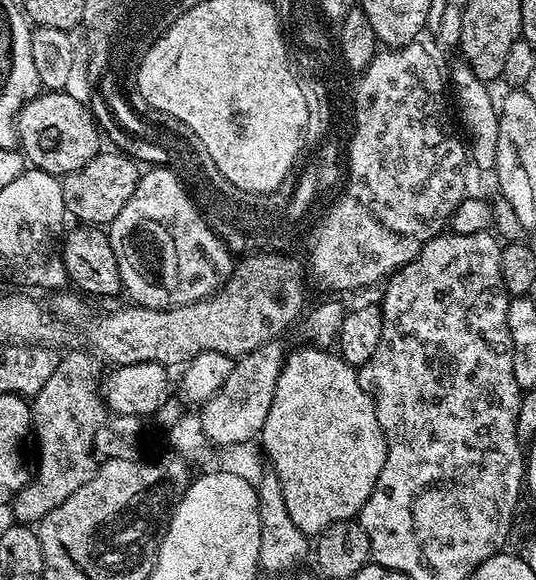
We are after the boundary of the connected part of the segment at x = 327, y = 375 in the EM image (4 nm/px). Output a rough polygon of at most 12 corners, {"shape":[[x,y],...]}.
{"shape":[[283,359],[258,435],[307,536],[355,519],[388,442],[357,367]]}

